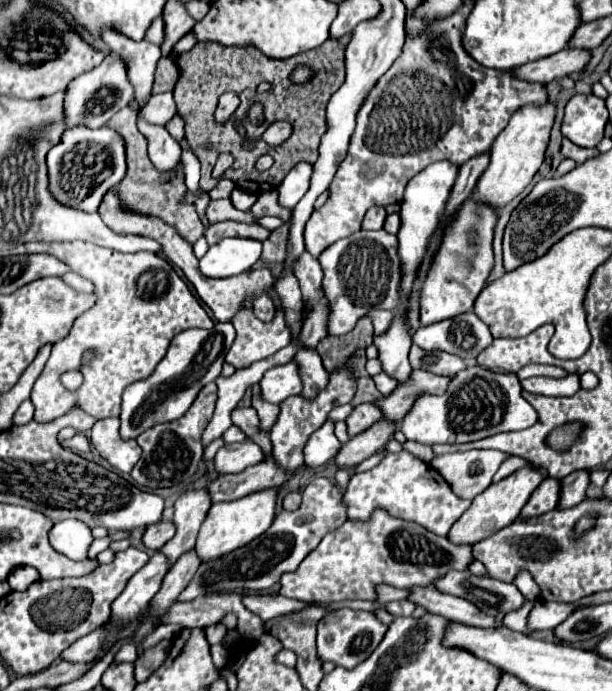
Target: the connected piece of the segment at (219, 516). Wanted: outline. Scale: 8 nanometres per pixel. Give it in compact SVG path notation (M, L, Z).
M264 489L264 491L254 491L252 495L234 499L234 501L224 501L224 503L214 503L208 511L206 521L202 523L202 531L198 533L198 543L196 551L202 561L208 561L212 557L226 555L252 539L260 537L266 533L274 521L274 511L276 511L276 499L278 491L276 489Z

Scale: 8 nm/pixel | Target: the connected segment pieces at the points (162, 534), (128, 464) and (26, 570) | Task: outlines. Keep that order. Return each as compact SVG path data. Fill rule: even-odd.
M158 521L154 525L150 525L142 537L142 543L152 549L158 551L166 541L170 541L170 537L176 533L176 525L174 521Z
M118 417L98 420L92 427L92 445L112 467L130 473L138 463L142 451L134 439L120 437L119 426Z
M18 567L10 573L8 585L12 587L12 591L24 591L30 583L34 583L38 579L40 579L40 575L38 575L38 571L34 571L34 567Z

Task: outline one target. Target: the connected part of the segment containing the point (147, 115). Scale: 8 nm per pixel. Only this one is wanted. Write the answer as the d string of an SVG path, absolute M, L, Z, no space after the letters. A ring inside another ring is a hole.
M172 92L152 95L148 101L148 105L142 109L142 117L146 121L150 121L150 124L160 126L165 126L170 121L170 117L176 115L176 113L177 110ZM162 103L168 103L168 105L162 105Z

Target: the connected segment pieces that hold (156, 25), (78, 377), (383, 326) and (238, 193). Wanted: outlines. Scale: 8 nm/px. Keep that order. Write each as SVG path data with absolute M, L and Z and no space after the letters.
M162 17L154 19L154 23L150 25L150 31L146 33L146 41L156 43L156 45L164 43L164 19Z
M69 371L60 376L62 384L66 388L76 390L83 383L83 377L80 371Z
M370 311L370 319L374 323L376 335L384 335L390 329L394 313L392 311Z
M236 187L236 189L232 191L232 195L230 195L230 201L232 201L232 205L234 205L238 211L250 211L252 205L256 203L256 199L258 199L258 195L254 195L254 193L250 193L250 191L244 191L244 189L240 189L240 187Z

